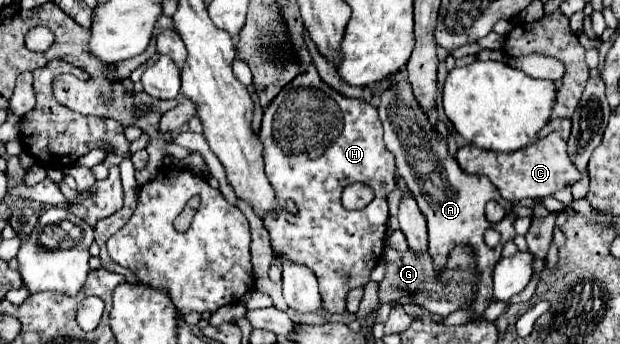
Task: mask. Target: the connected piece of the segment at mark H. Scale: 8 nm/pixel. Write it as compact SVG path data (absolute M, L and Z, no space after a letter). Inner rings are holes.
M309 66L267 106L259 138L263 142L265 174L275 188L276 196L283 201L292 200L297 206L297 214L281 210L279 214L267 218L265 228L271 236L273 252L277 256L287 256L291 260L297 260L299 264L309 266L319 280L323 308L331 314L341 314L345 312L345 294L351 288L365 286L369 282L371 270L381 260L385 248L389 218L385 196L387 192L395 190L397 168L393 154L383 144L383 126L377 110L363 100L353 100L337 94L337 90L333 90L319 78L317 68ZM355 182L365 182L367 186L371 186L375 190L375 200L363 210L349 212L341 206L341 192L345 186Z

